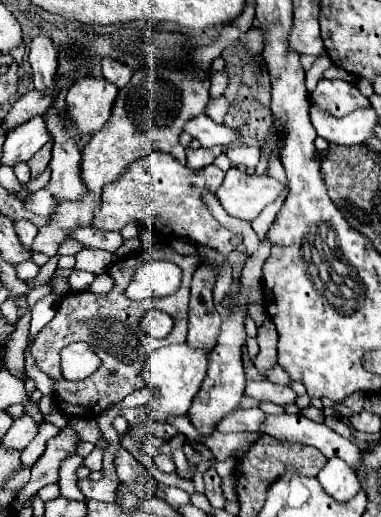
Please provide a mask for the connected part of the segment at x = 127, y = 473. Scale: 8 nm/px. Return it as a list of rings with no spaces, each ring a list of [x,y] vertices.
[[[119,451],[115,457],[115,467],[117,467],[117,477],[119,481],[129,481],[129,483],[137,483],[139,477],[143,477],[147,473],[147,469],[127,451]]]

